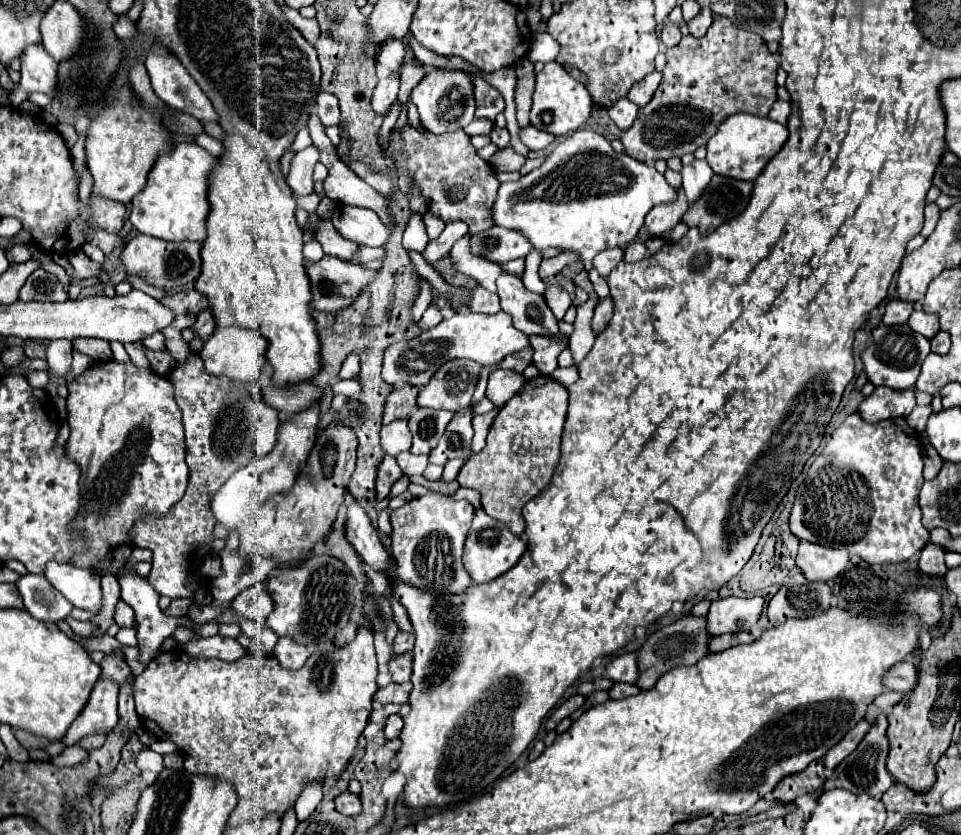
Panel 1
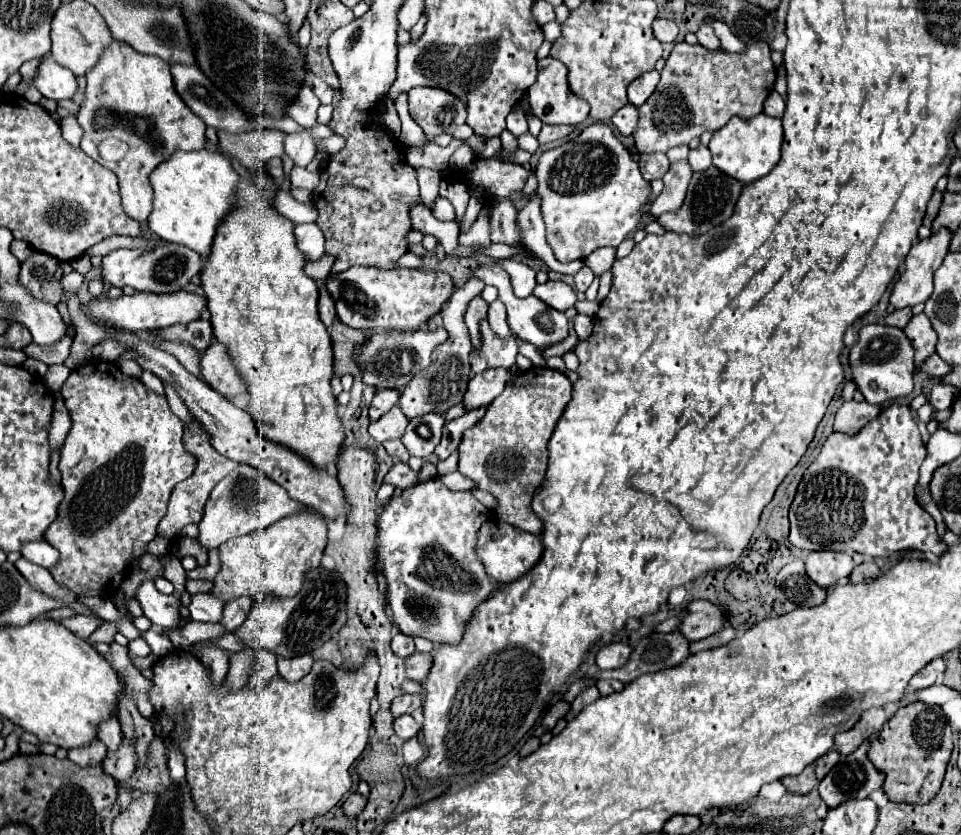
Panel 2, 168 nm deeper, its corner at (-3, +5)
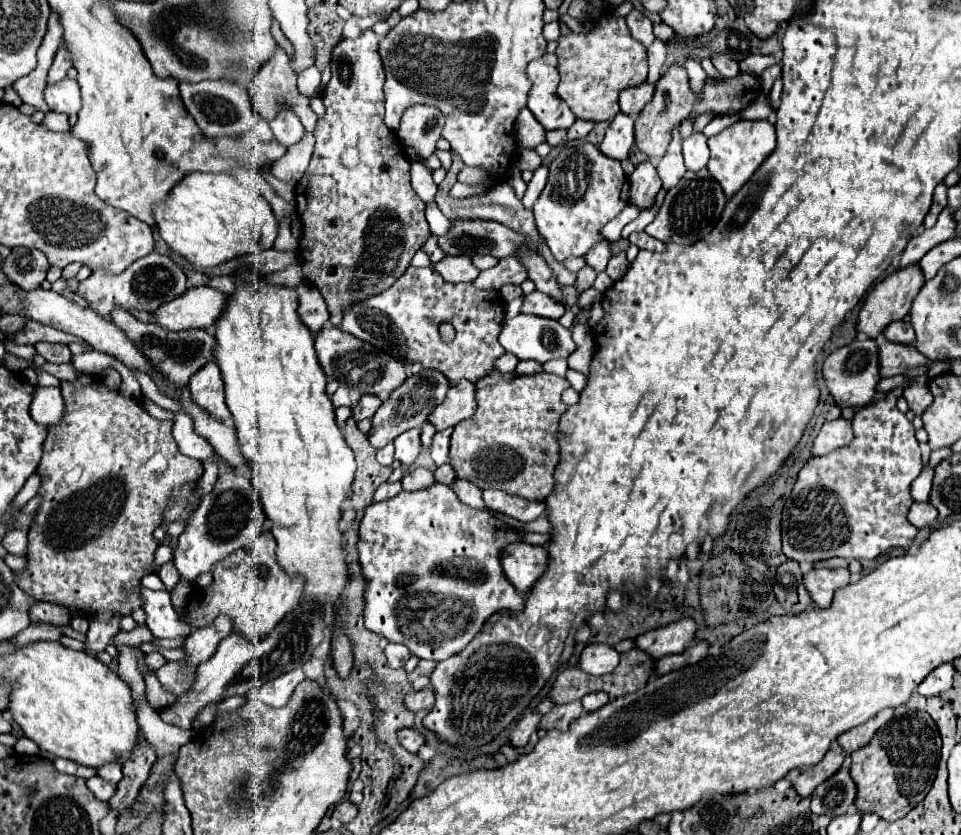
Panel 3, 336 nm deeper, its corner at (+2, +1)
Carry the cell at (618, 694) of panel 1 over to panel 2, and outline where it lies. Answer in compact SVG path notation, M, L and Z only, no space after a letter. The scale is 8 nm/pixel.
M599 680L595 686L599 688L599 694L601 696L609 696L609 694L619 692L619 690L625 688L625 684L621 684L619 680Z

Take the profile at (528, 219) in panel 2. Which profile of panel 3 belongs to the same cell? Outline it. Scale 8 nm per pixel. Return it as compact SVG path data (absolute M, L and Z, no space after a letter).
M540 166L536 172L534 172L534 178L528 182L528 188L526 188L526 194L522 198L522 204L532 210L534 202L538 200L538 196L542 194L544 190L544 184L546 184L546 178L548 178L548 168L546 166Z

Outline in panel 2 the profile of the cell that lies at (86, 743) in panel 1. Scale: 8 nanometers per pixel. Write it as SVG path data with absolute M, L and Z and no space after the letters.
M93 740L89 746L85 748L75 748L75 750L69 750L67 758L77 764L77 766L97 766L97 764L103 764L105 760L105 754L107 754L107 748L103 748L103 742L101 740Z

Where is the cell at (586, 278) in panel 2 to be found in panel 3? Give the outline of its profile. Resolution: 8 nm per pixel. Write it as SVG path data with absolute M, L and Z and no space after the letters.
M584 266L584 268L578 272L578 276L576 276L576 284L574 284L576 292L582 294L584 290L588 290L588 288L592 286L594 278L596 278L596 272L594 272L590 266Z

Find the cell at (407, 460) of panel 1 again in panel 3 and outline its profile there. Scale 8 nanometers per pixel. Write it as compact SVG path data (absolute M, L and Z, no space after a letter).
M390 442L390 444L386 444L384 448L380 448L378 454L376 454L376 460L378 460L382 466L390 466L390 464L394 462L394 444Z

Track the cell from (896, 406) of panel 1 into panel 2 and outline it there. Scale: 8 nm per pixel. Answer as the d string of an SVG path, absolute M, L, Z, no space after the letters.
M855 400L845 402L835 414L833 430L841 432L841 434L855 436L855 434L859 434L863 424L873 420L879 412L881 412L881 406L873 406L867 402L855 402Z

